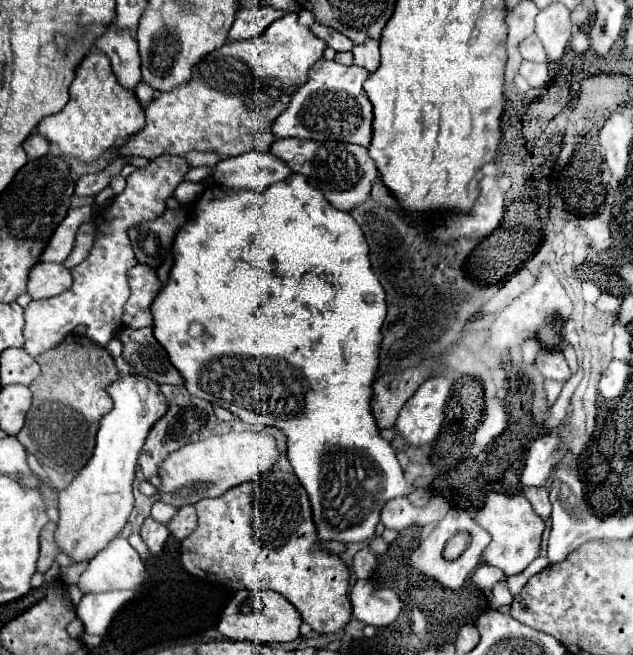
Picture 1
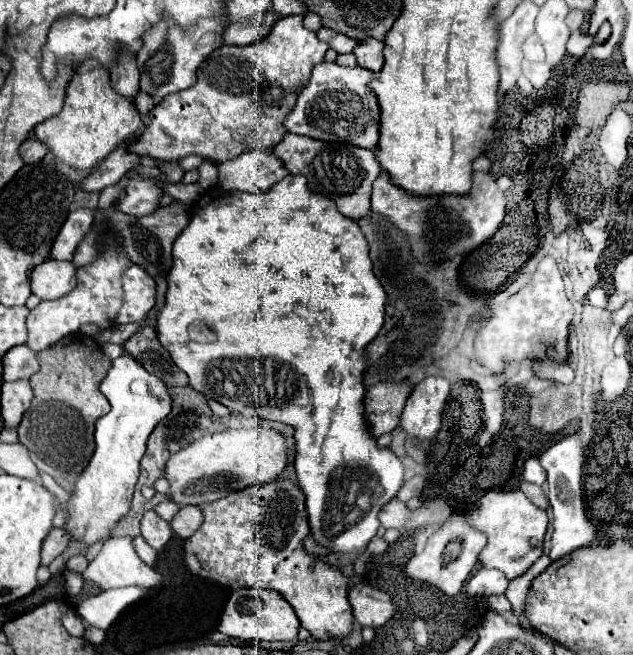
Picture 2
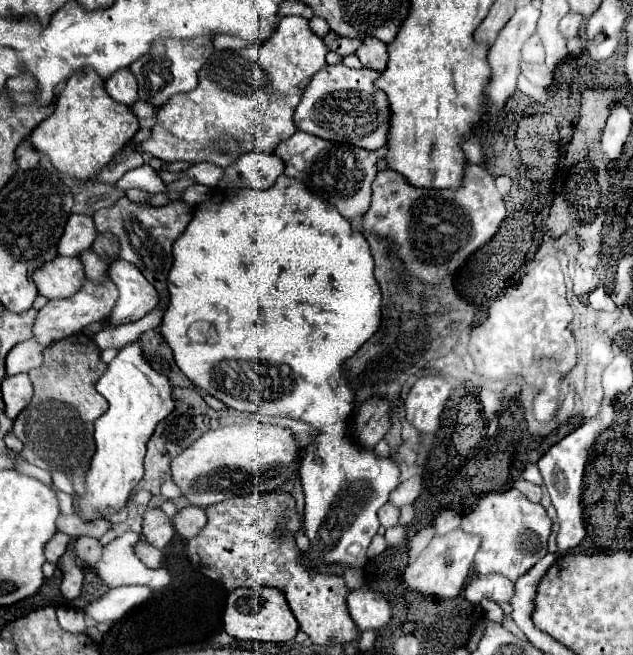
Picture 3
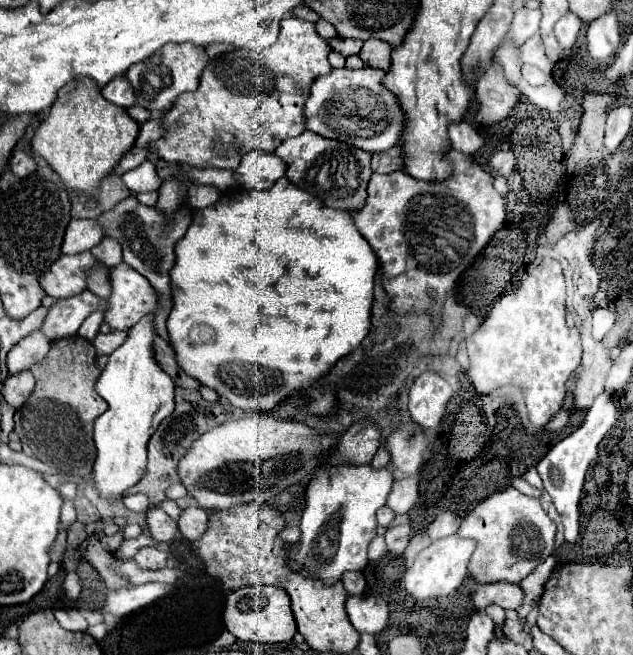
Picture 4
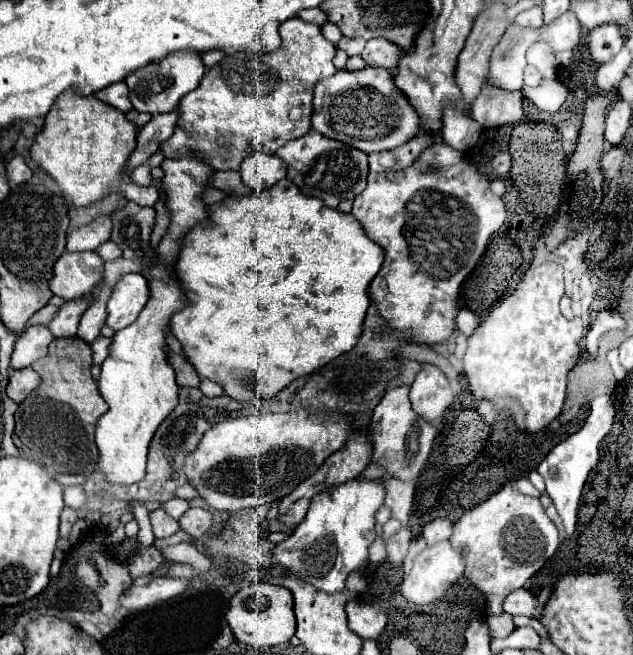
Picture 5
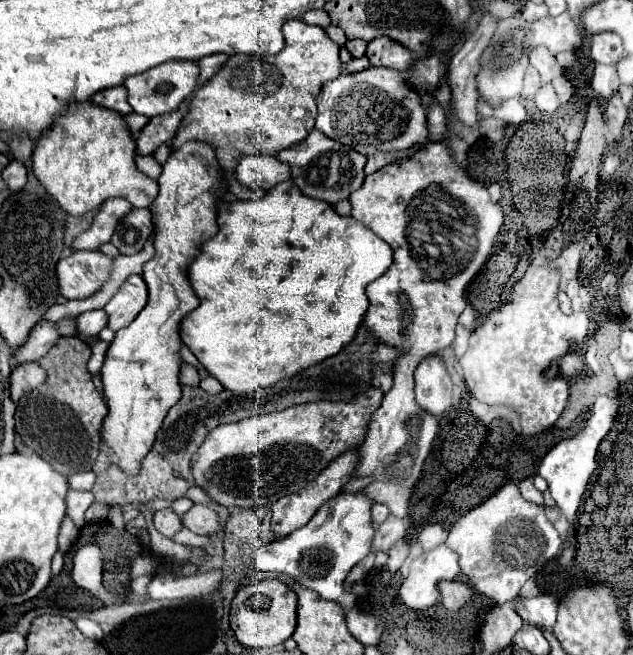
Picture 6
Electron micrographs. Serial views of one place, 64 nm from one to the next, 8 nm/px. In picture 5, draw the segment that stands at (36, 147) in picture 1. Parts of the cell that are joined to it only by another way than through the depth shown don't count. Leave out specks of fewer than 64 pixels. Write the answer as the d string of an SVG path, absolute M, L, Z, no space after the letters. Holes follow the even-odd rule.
M14 154L12 160L6 164L6 174L10 180L14 180L16 184L22 184L26 180L30 180L32 176L32 168L24 162L24 158L20 154Z

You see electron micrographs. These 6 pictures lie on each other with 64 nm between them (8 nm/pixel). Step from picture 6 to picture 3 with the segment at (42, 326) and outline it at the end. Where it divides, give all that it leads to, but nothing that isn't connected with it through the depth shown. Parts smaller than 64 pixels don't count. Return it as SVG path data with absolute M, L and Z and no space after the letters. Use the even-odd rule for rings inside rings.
M34 338L16 344L6 356L6 376L28 374L30 370L42 366L42 352L44 348L38 342L34 342Z

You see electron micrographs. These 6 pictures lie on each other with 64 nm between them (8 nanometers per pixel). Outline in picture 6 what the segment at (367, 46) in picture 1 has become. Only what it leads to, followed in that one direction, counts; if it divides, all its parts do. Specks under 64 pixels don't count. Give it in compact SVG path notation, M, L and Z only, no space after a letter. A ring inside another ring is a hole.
M374 38L368 42L368 48L366 48L366 58L370 60L372 66L386 66L386 68L392 68L392 70L398 70L398 72L406 72L412 62L416 60L414 54L410 50L406 50L402 44L390 40L390 38Z

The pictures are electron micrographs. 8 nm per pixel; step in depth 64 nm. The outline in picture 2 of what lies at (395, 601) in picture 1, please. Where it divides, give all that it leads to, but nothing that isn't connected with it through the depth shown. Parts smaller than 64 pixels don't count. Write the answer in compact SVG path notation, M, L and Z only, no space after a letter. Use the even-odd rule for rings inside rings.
M356 582L350 586L348 600L354 610L354 618L362 626L380 628L384 626L396 612L392 596L378 588L372 588L368 582Z

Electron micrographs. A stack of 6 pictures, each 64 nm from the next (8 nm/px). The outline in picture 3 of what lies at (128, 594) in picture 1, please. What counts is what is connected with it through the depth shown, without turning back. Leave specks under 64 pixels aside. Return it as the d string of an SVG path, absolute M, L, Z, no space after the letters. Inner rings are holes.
M120 586L108 590L98 600L90 602L82 612L94 622L116 622L134 606L140 606L152 596L152 590L146 586Z

